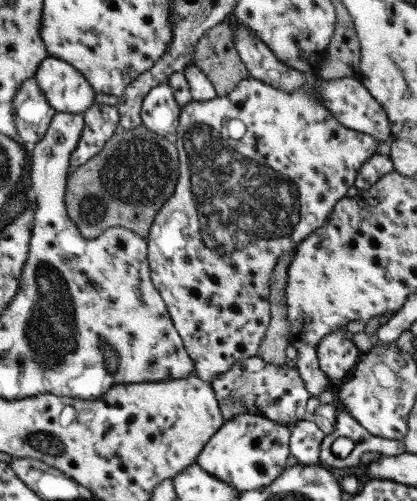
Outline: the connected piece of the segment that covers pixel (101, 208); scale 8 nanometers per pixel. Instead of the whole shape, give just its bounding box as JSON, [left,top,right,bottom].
[65,125,179,240]

